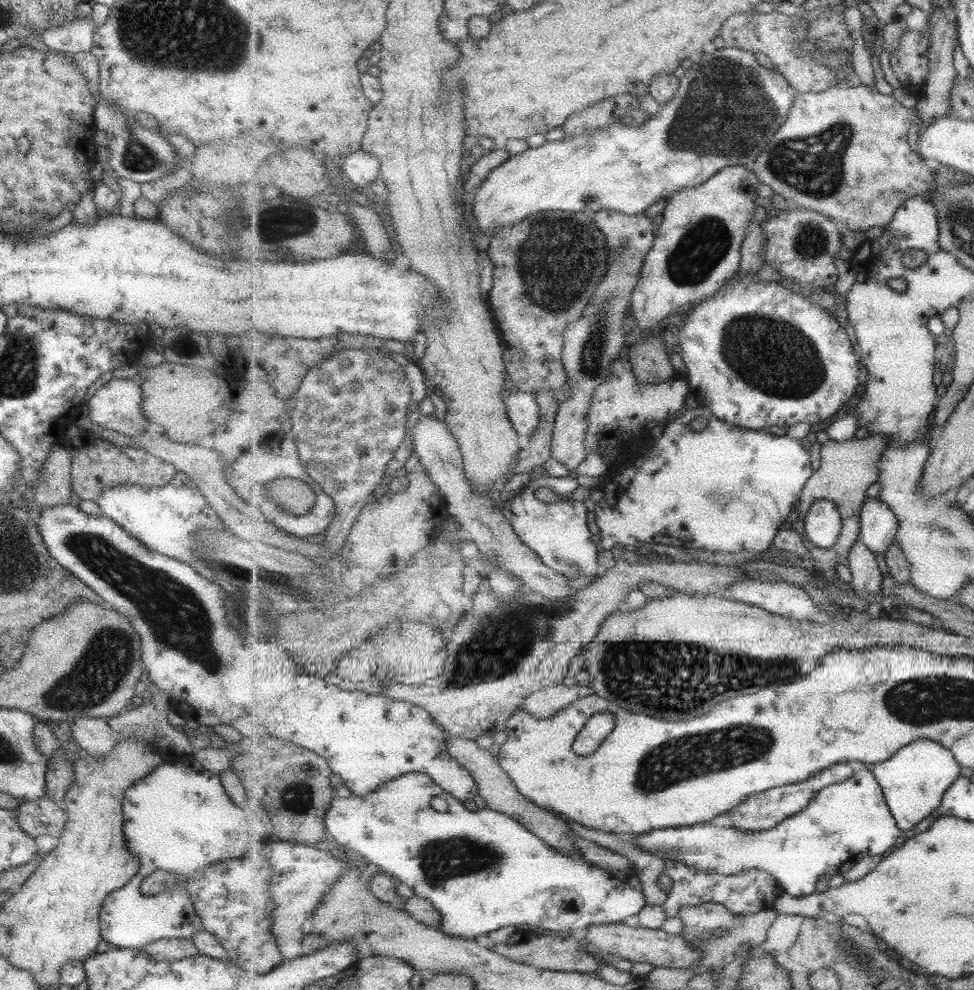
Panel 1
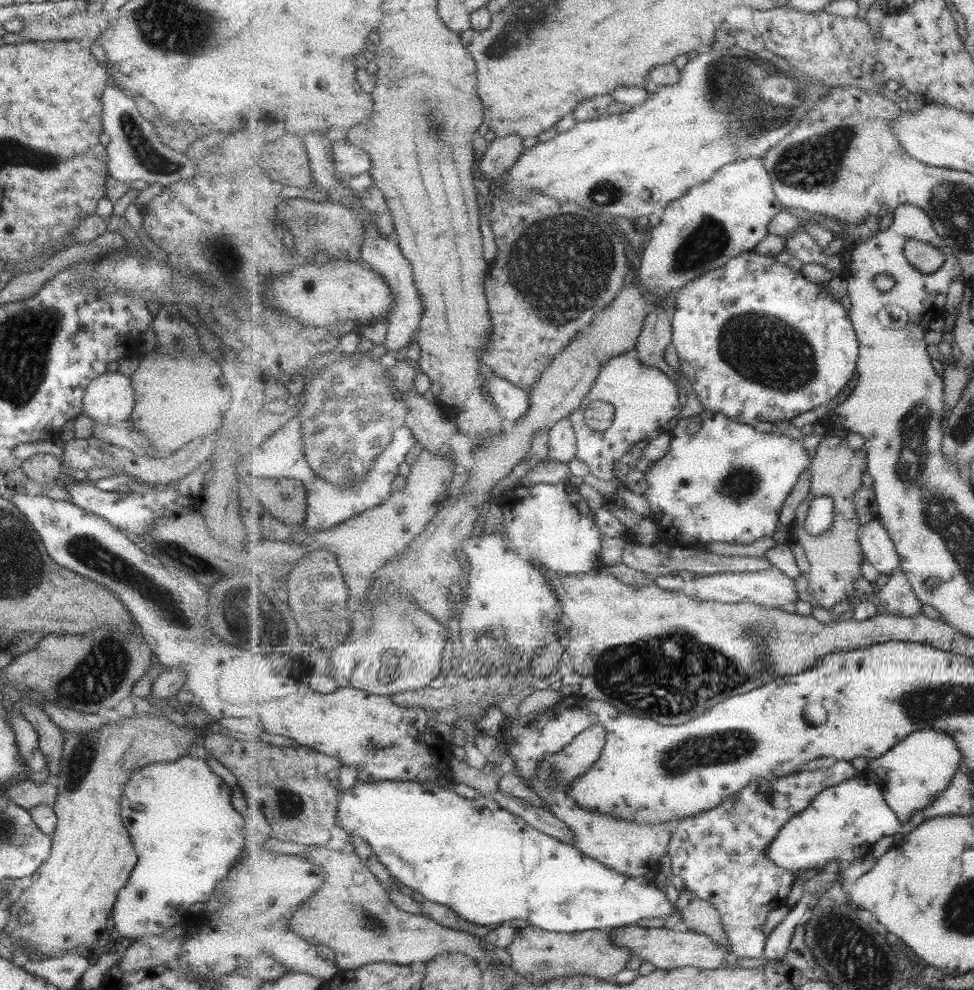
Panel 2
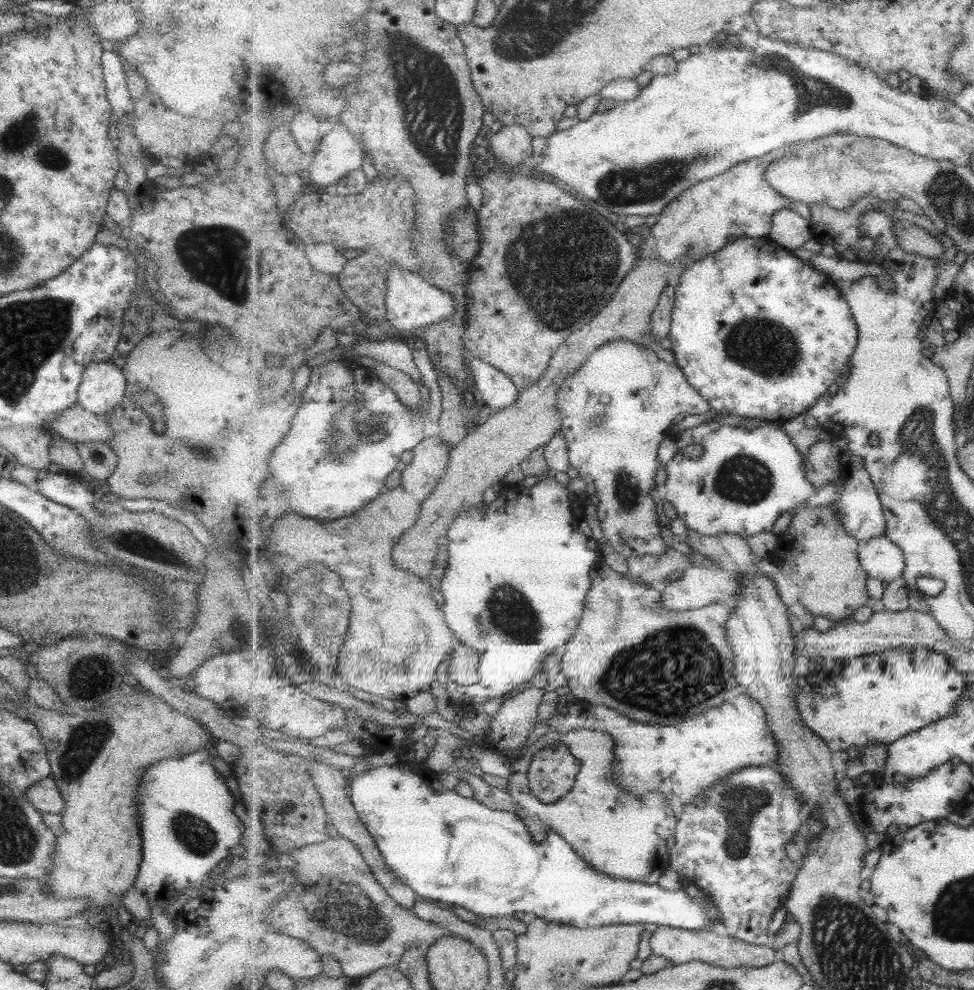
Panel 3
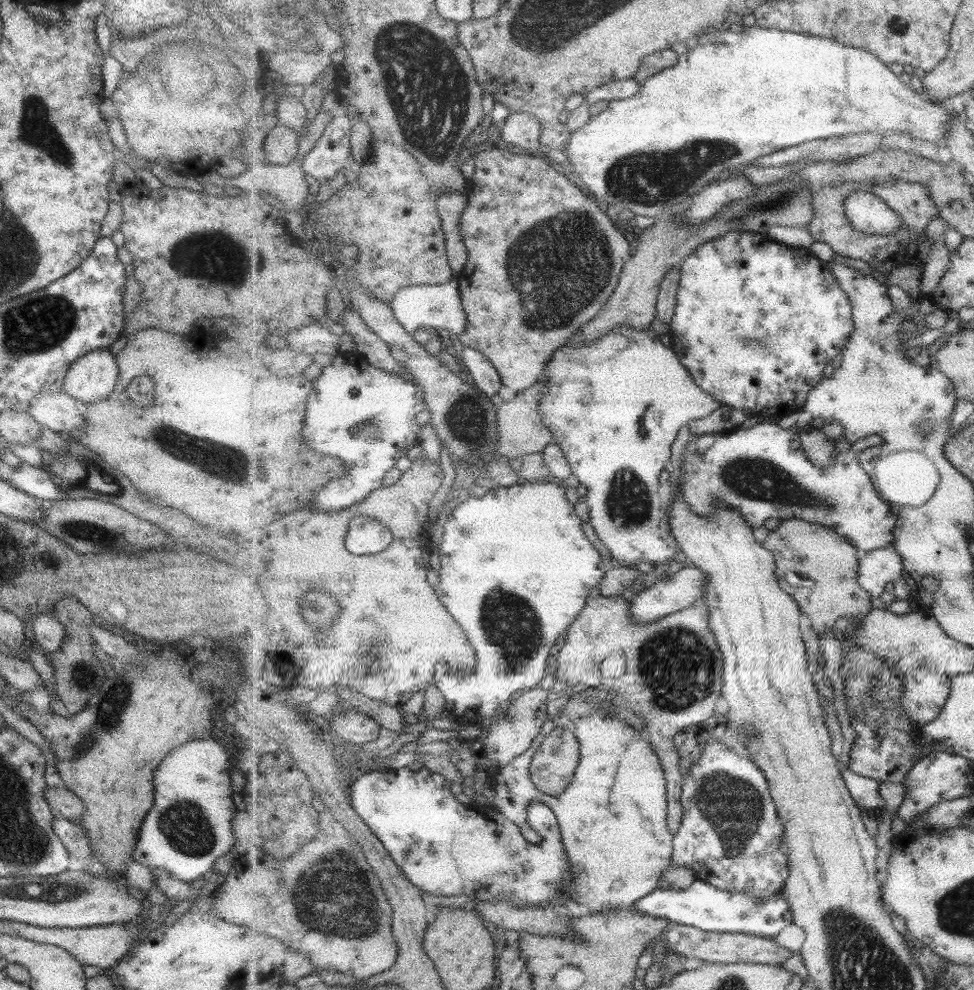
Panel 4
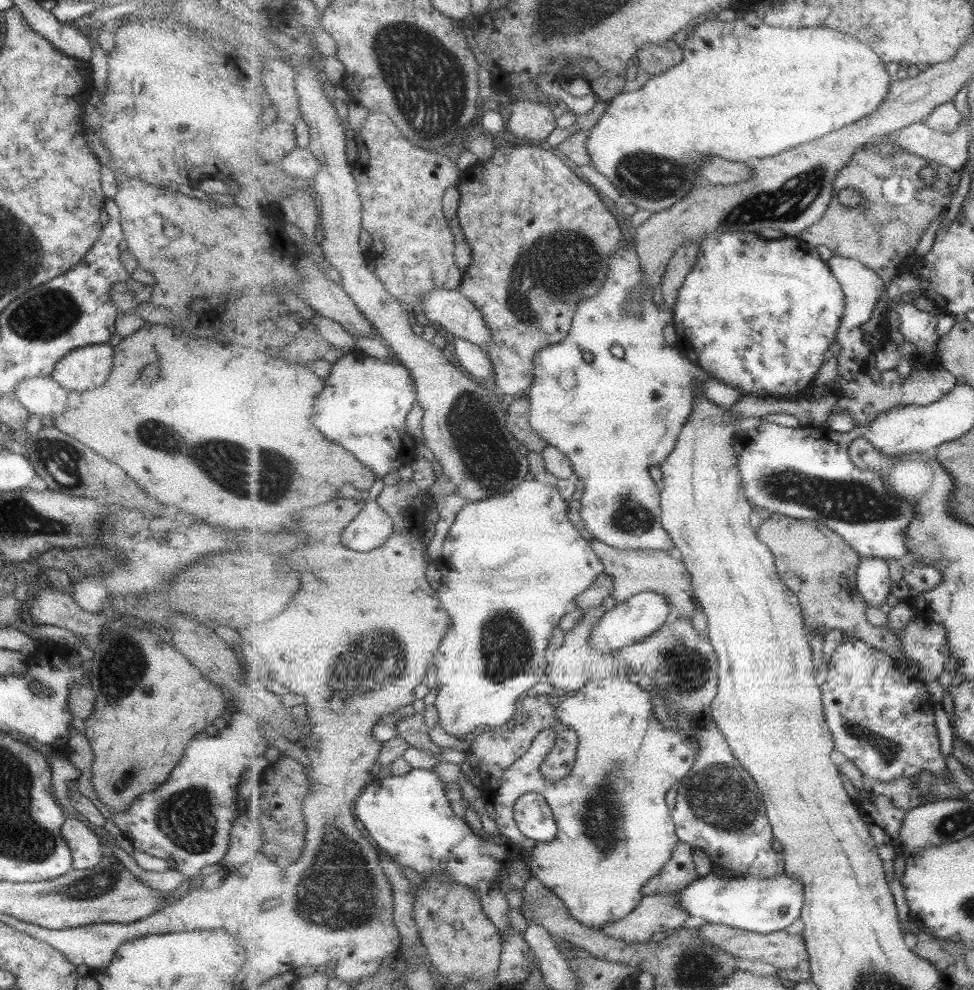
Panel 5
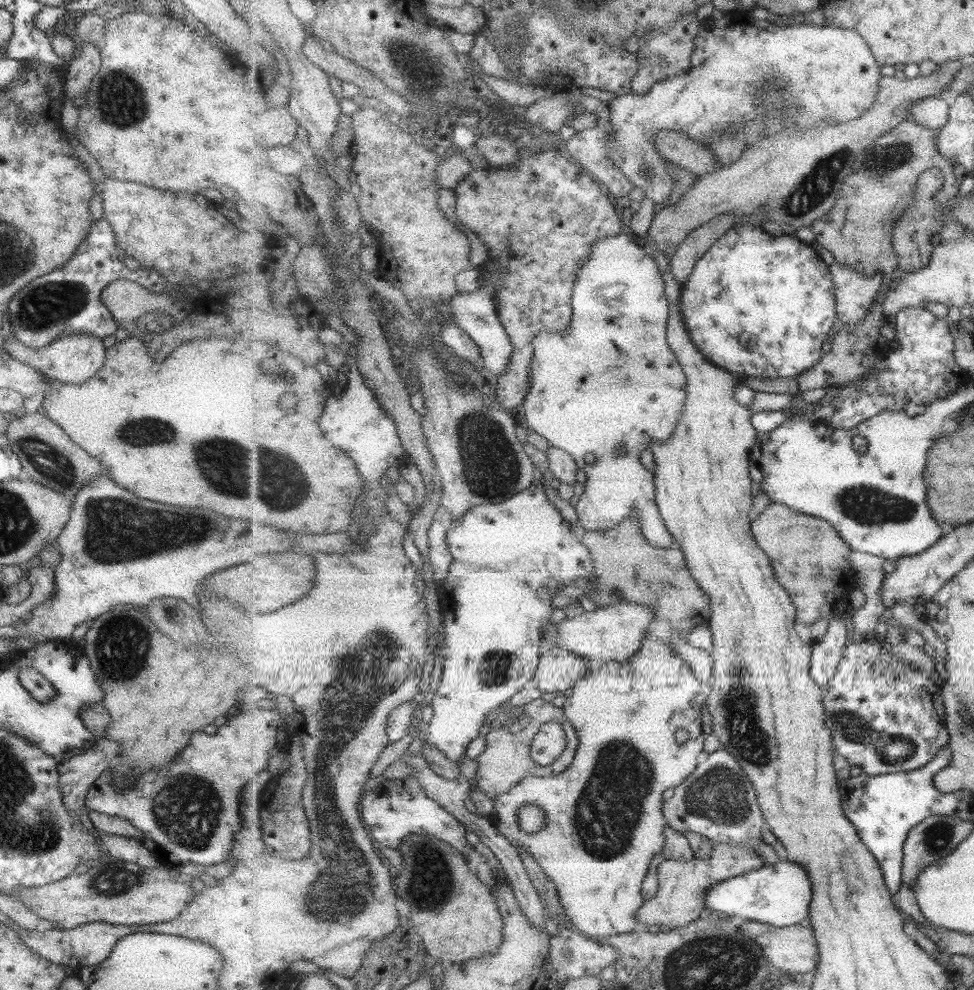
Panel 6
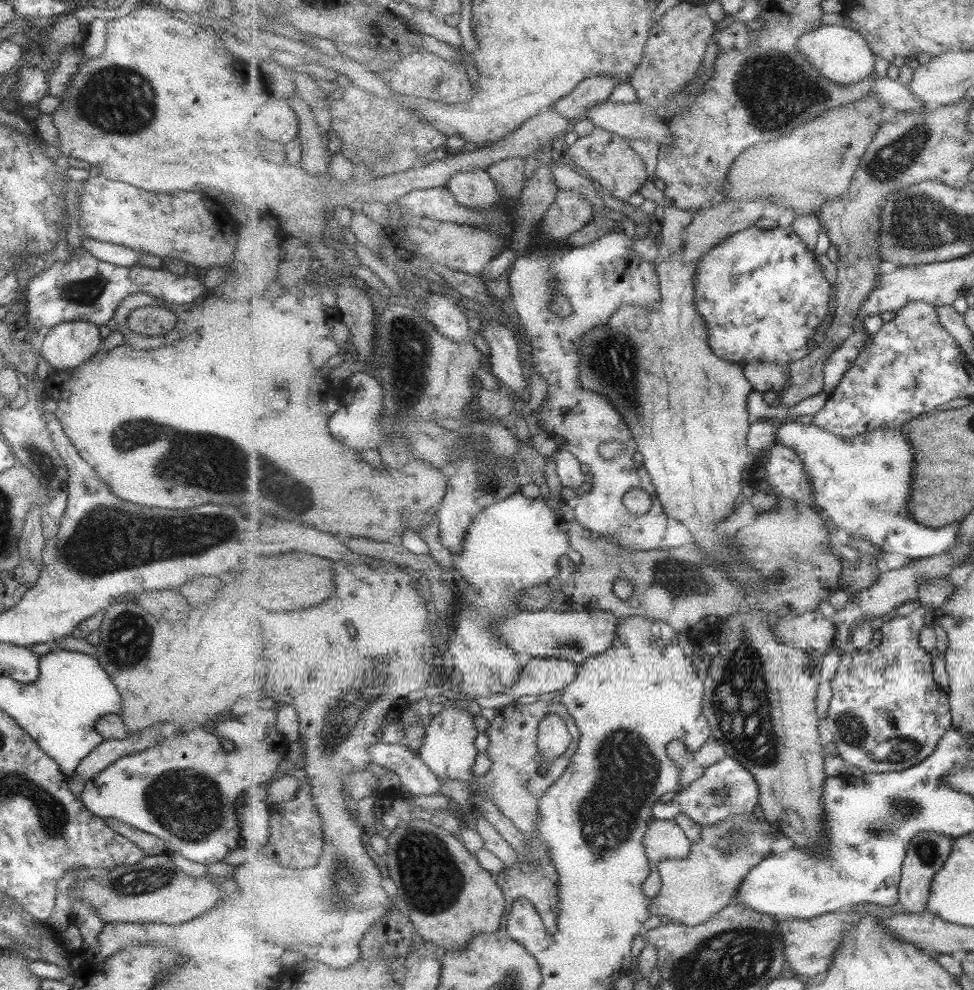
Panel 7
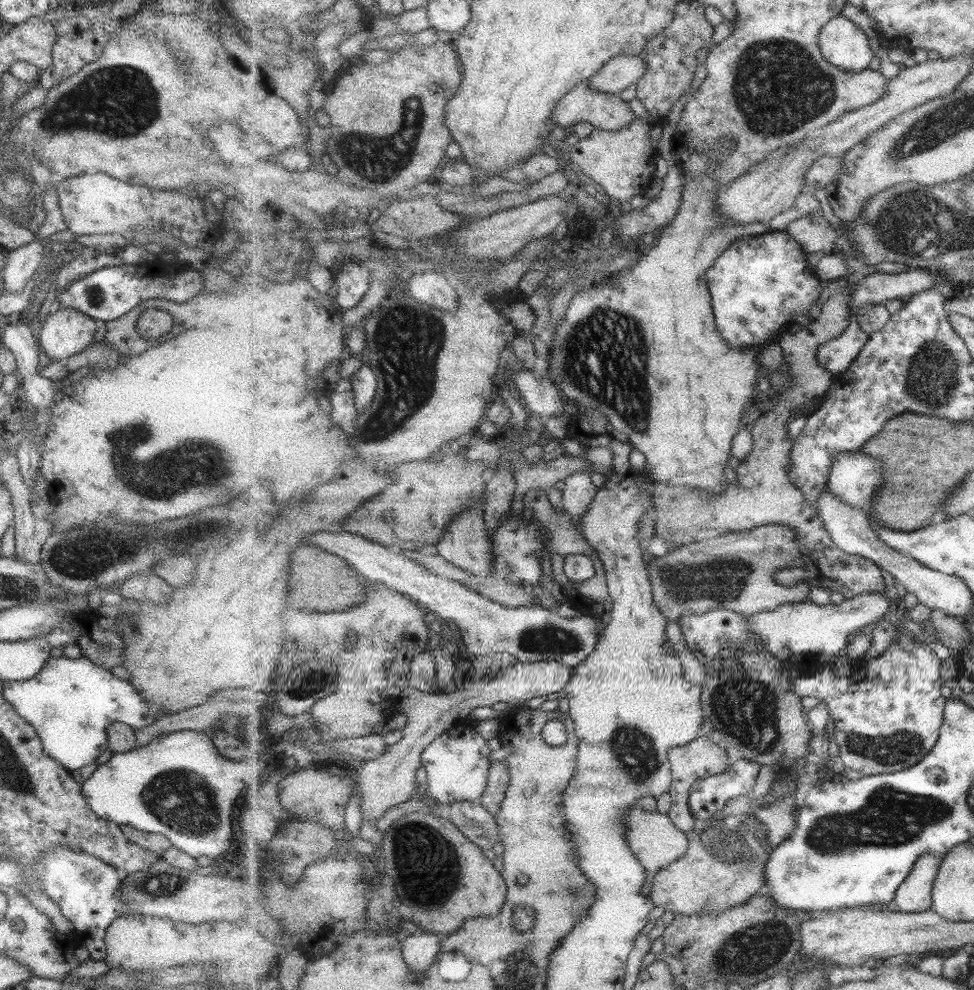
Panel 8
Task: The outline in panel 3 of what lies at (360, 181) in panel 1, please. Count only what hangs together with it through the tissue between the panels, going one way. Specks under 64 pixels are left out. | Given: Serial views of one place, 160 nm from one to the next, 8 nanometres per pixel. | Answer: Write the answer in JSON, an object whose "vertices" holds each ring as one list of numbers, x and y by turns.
{"vertices":[[339,122,321,136,317,150,307,160,307,170,314,185,330,189,351,171,363,166,364,147,357,142,349,128]]}

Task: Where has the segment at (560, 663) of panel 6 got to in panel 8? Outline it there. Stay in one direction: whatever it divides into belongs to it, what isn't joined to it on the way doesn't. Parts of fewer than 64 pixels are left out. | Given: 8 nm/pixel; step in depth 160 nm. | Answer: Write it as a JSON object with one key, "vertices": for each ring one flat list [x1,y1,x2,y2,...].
{"vertices":[[469,659,457,660,454,666,452,681,456,690,451,693,425,693,416,690,409,679,402,682,403,692,397,700,396,708,407,716,407,722,402,729,403,738,394,745,388,745,386,754,375,759,366,761,357,766,358,782,360,790,359,807,362,818,367,817,376,823,398,804,408,801,417,795,417,770,422,765,422,755,440,734,449,730,455,720,471,716,471,710,483,706,493,706,497,702,520,704,537,698,537,696,549,696,555,692,565,690,572,679,573,669,562,662,543,661,532,663,517,662,515,665,505,667,501,675,496,678,485,679,478,682,470,681,473,671]]}

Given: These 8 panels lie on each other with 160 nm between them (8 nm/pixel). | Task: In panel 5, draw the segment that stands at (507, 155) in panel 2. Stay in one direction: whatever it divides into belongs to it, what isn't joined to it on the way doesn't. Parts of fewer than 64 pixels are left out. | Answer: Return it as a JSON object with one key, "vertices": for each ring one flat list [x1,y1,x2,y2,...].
{"vertices":[[527,99,511,103,512,113,509,117,509,129,519,139,542,142,557,128,556,118,549,104,533,102]]}

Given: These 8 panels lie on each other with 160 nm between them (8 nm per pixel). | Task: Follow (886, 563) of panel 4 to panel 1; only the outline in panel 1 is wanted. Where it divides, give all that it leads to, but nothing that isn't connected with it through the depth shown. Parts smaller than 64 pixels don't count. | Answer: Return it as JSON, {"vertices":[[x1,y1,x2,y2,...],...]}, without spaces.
{"vertices":[[879,497,868,498,865,502,865,506,862,509,862,538,863,544,867,545,873,552,881,554,883,557,886,555,887,549,896,543,897,534,899,533,899,521,900,518,895,514,873,514,873,504,877,504,877,508,881,508,881,504,885,502,879,502]]}

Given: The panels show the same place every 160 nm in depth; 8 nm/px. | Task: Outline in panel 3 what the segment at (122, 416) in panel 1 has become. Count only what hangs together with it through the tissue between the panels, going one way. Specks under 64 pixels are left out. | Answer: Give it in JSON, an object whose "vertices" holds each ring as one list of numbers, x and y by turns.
{"vertices":[[108,361,94,362,83,369,76,404,96,416,111,412,126,393,126,380,119,368]]}

